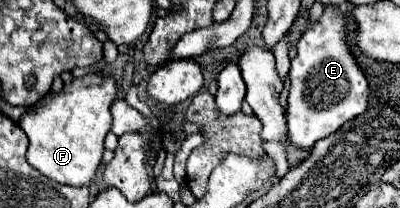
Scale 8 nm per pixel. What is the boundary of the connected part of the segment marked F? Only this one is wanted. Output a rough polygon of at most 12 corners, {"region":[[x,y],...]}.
{"region":[[113,76],[73,78],[27,108],[27,160],[93,182],[111,130]]}

